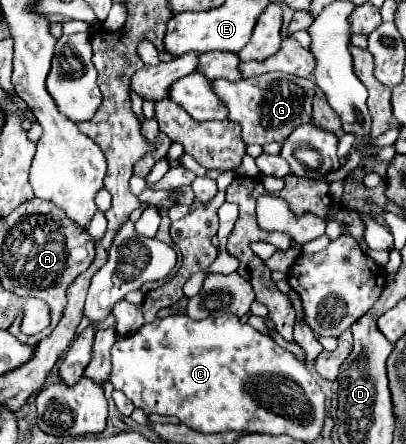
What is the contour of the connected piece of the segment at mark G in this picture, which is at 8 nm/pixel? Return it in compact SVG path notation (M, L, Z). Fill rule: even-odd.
M268 72L256 78L238 82L224 82L224 78L212 82L212 90L218 100L228 108L228 120L242 126L242 140L246 144L284 142L288 134L302 122L312 122L312 98L314 82L284 72Z

